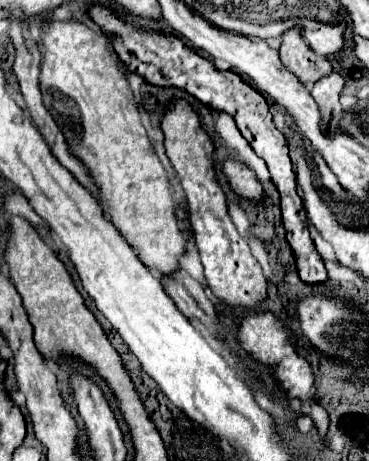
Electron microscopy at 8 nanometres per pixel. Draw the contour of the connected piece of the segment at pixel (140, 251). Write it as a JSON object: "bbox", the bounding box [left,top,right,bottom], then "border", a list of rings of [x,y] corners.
{"bbox":[39,20,187,278],"border":[[[53,20],[45,24],[41,32],[41,44],[43,62],[39,80],[43,104],[61,128],[69,152],[87,168],[89,176],[93,178],[103,214],[113,220],[113,226],[121,232],[121,236],[149,270],[157,272],[161,278],[171,276],[179,270],[179,258],[187,252],[187,234],[181,230],[181,220],[175,216],[177,200],[173,198],[167,172],[151,150],[147,130],[141,124],[139,104],[127,82],[129,70],[119,62],[117,56],[109,54],[101,36],[93,34],[87,24],[77,20]]]}

